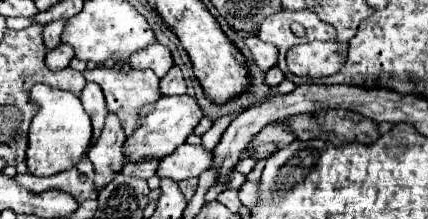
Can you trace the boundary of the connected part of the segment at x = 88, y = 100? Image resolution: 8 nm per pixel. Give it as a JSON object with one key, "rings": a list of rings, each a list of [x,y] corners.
{"rings":[[[87,84],[85,90],[81,92],[79,100],[81,100],[85,112],[91,118],[91,124],[93,124],[93,140],[91,140],[91,144],[95,144],[101,130],[103,130],[103,122],[107,118],[107,106],[105,106],[103,92],[101,92],[101,88],[97,84]]]}

